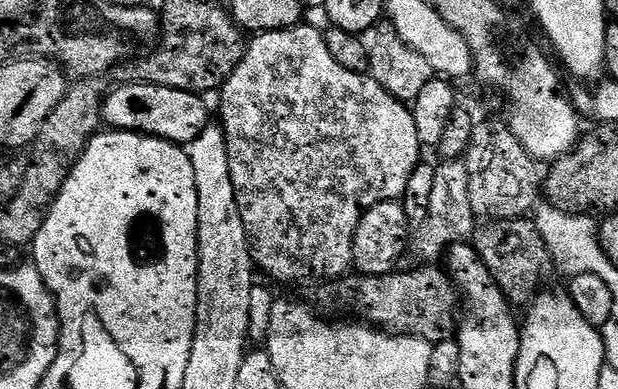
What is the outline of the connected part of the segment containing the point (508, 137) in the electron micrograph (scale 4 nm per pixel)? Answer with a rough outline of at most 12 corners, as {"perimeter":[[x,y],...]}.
{"perimeter":[[476,123],[469,202],[518,220],[541,196],[540,165],[506,123]]}

